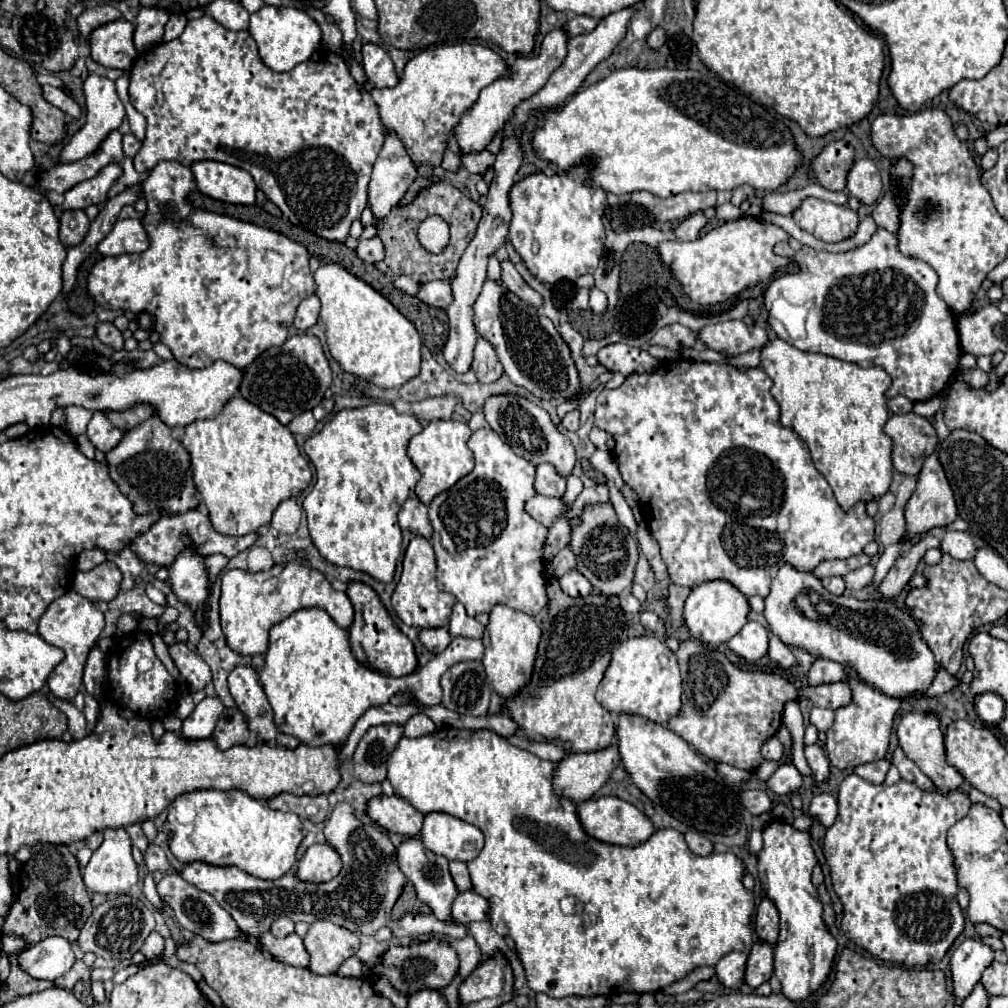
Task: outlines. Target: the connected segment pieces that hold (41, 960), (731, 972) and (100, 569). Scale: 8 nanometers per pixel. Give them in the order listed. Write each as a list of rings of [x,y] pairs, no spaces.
[[[46,937],[24,953],[16,955],[24,973],[34,979],[58,979],[74,965],[74,953],[64,937]]]
[[[732,951],[732,953],[724,955],[716,963],[716,977],[720,979],[720,983],[730,989],[740,989],[744,985],[746,959],[748,959],[748,955],[742,951]]]
[[[106,561],[92,571],[76,571],[74,575],[74,591],[78,591],[82,597],[90,601],[112,601],[122,583],[122,573],[120,569]]]

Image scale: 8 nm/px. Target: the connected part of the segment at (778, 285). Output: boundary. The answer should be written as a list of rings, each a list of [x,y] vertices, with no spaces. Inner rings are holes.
[[[878,227],[868,243],[844,253],[816,251],[812,247],[792,251],[786,241],[778,243],[774,247],[774,253],[792,257],[800,269],[796,273],[787,273],[773,279],[763,294],[764,307],[769,313],[768,323],[780,339],[792,343],[802,351],[824,353],[842,361],[856,363],[860,367],[884,367],[892,377],[892,387],[886,391],[886,397],[904,395],[916,403],[944,391],[948,379],[958,367],[962,353],[956,319],[950,307],[936,295],[936,271],[918,257],[902,255],[898,249],[896,233]]]

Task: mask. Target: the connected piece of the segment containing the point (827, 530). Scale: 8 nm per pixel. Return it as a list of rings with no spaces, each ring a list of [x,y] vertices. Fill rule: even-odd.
[[[678,359],[678,361],[662,363],[652,373],[628,375],[626,381],[618,389],[602,389],[596,399],[596,411],[594,411],[596,427],[608,431],[614,437],[614,441],[616,441],[614,455],[618,461],[618,471],[620,471],[624,483],[636,491],[640,507],[644,507],[642,515],[644,515],[654,539],[660,545],[660,555],[662,555],[662,561],[666,563],[668,577],[676,585],[698,587],[702,583],[722,579],[722,581],[732,583],[746,597],[752,597],[752,595],[766,597],[770,591],[770,583],[774,581],[774,577],[782,565],[792,563],[794,569],[812,571],[822,561],[848,559],[848,557],[860,555],[862,549],[866,547],[866,543],[874,541],[874,519],[866,513],[866,503],[858,501],[850,511],[840,509],[832,487],[814,467],[808,445],[798,437],[798,433],[794,429],[784,427],[780,423],[780,405],[770,395],[770,387],[772,387],[772,379],[764,373],[762,367],[752,367],[748,371],[740,371],[732,365]],[[782,513],[788,519],[788,527],[784,531],[778,529],[778,515],[782,515]]]

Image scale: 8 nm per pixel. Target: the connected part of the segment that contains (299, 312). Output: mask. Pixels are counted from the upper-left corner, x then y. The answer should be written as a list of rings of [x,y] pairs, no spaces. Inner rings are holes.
[[[316,295],[306,297],[298,309],[296,309],[296,317],[294,317],[294,327],[300,331],[306,331],[308,327],[312,327],[320,317],[320,301]]]

